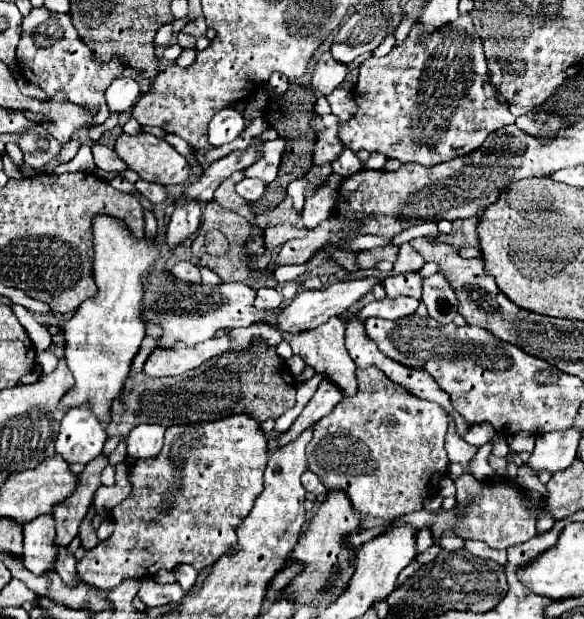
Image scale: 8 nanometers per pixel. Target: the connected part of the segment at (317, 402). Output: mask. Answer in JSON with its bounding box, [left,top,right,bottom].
[270,379,344,447]

